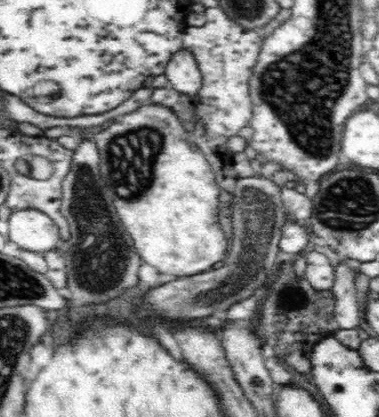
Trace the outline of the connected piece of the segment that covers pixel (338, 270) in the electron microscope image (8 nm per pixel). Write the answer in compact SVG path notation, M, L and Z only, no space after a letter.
M345 260L335 267L334 286L332 293L336 297L334 319L339 322L340 330L350 330L359 328L361 325L360 302L358 301L357 277L359 277L359 266L356 267L355 260Z

